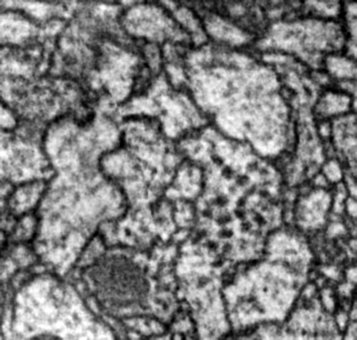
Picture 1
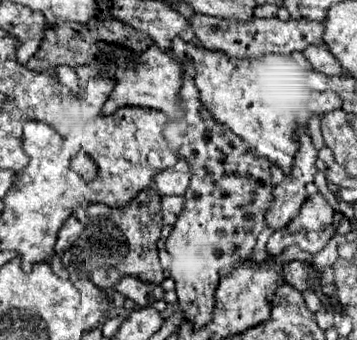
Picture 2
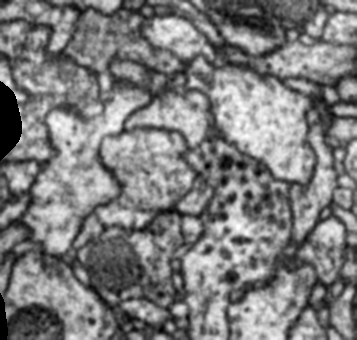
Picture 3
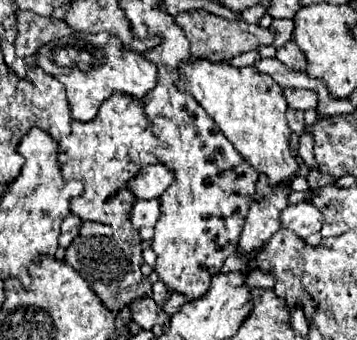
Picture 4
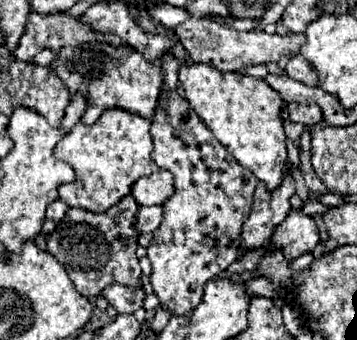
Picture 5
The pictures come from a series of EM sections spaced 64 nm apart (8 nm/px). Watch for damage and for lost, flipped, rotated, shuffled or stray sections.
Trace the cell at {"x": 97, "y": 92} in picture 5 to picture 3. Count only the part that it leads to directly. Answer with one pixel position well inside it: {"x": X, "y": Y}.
{"x": 176, "y": 110}

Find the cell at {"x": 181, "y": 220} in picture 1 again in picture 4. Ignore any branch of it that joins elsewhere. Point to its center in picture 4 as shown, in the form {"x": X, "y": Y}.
{"x": 146, "y": 214}

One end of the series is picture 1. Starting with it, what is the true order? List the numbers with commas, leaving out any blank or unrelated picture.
1, 3, 2, 5, 4

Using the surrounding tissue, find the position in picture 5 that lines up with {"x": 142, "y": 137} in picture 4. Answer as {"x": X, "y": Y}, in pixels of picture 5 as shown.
{"x": 141, "y": 144}

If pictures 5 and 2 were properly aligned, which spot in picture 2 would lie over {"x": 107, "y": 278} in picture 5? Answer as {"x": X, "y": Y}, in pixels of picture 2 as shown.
{"x": 126, "y": 272}

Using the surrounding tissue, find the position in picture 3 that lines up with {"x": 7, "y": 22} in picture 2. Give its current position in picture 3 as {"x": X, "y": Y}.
{"x": 32, "y": 17}

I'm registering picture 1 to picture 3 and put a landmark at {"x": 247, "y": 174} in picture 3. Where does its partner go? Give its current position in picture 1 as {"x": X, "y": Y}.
{"x": 231, "y": 157}

